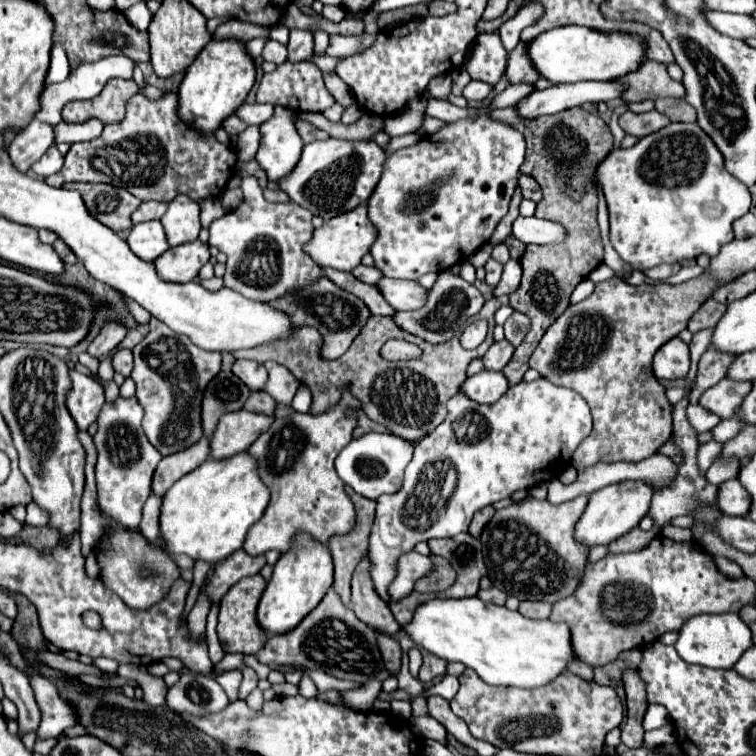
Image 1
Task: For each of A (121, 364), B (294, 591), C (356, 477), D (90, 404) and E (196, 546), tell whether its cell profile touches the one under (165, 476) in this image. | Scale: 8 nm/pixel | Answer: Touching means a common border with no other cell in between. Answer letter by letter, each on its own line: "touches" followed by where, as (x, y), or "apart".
A: apart
B: apart
C: apart
D: apart
E: touches (186, 474)

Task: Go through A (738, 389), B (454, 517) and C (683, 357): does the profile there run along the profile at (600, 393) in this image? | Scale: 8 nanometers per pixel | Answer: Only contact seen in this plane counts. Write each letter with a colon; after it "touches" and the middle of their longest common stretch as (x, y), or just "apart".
A: apart
B: touches (583, 400)
C: touches (654, 356)

